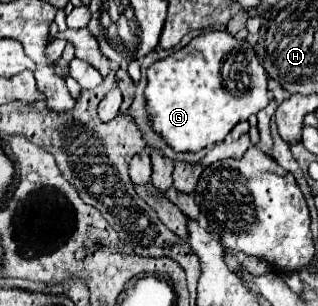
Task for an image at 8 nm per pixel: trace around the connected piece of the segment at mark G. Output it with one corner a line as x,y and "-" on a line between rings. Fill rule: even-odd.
227,31
193,37
183,49
155,61
147,69
147,81
145,99
153,129
179,153
223,141
239,121
249,119
269,103
267,73
255,49

